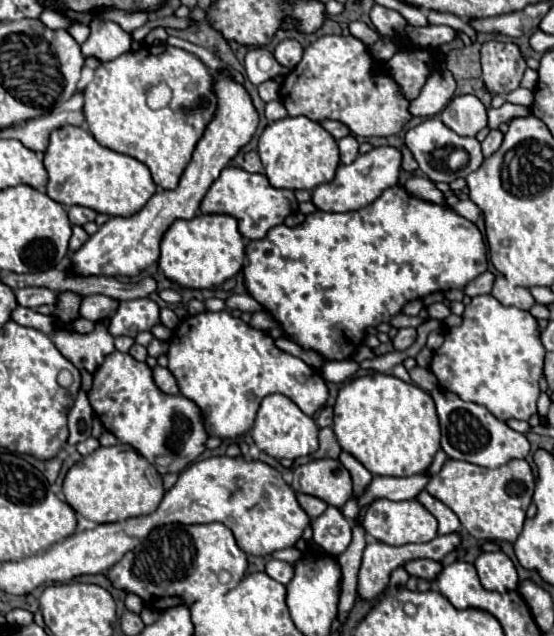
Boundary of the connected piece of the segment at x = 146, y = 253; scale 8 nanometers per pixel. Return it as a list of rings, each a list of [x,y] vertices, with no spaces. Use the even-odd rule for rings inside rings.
[[[226,75],[216,77],[214,91],[218,95],[218,111],[214,121],[206,127],[196,151],[182,173],[182,179],[172,191],[156,191],[148,203],[130,217],[110,217],[72,257],[72,271],[78,275],[138,275],[160,257],[160,241],[168,227],[178,219],[192,219],[198,213],[200,201],[208,187],[218,179],[220,171],[230,159],[252,139],[258,127],[258,113],[242,85]]]

